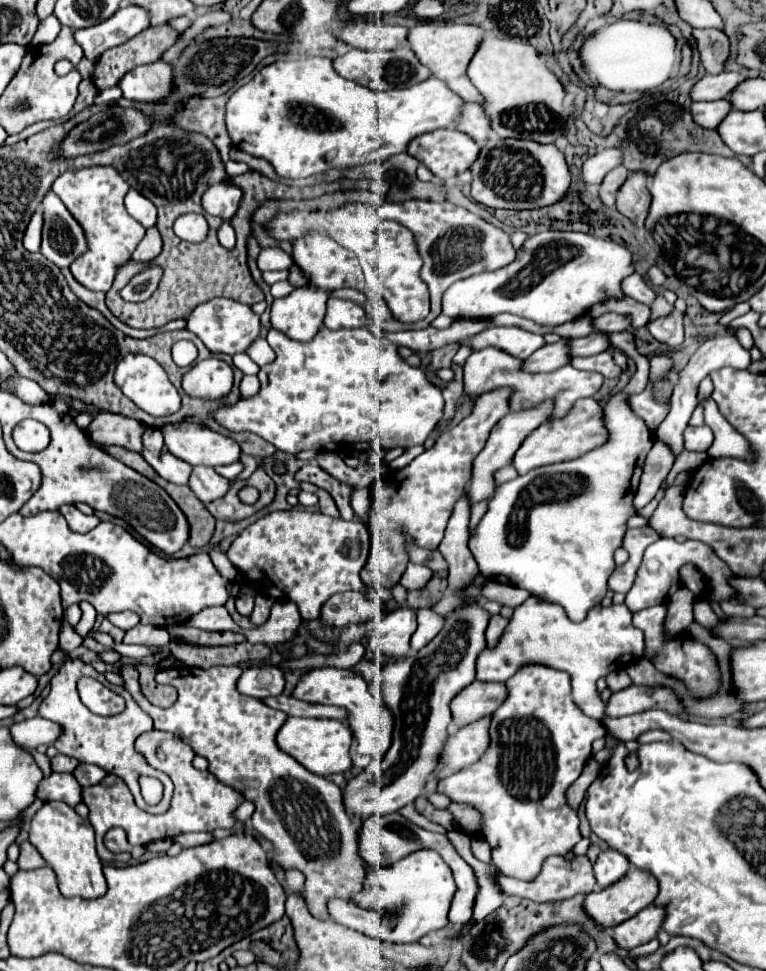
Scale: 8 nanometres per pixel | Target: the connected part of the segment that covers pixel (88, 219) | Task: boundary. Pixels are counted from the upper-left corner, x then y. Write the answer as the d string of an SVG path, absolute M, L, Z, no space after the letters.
M83 167L65 171L53 183L53 191L83 227L87 239L87 251L71 263L73 277L91 291L107 293L113 285L115 267L125 263L145 237L145 227L139 225L139 221L135 221L123 207L123 197L129 191L129 185L115 167Z

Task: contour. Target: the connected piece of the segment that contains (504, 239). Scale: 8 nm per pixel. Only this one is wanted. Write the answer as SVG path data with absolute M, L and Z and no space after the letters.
M403 201L403 203L387 203L379 205L379 213L387 219L399 221L409 231L413 231L419 255L423 259L421 279L427 281L431 293L431 313L417 323L401 323L391 317L387 303L381 297L373 297L373 303L379 307L379 325L389 331L405 331L405 329L425 329L439 313L441 313L441 297L443 293L459 279L471 277L481 271L495 271L515 259L515 249L509 241L509 235L491 223L479 219L467 209L453 203L431 203L431 201Z

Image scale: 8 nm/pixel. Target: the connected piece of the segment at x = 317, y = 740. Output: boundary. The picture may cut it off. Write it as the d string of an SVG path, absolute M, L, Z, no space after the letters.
M287 717L287 721L277 733L277 745L281 751L291 755L295 761L299 761L305 769L321 777L351 769L351 759L349 759L351 731L343 721L337 721L337 719Z

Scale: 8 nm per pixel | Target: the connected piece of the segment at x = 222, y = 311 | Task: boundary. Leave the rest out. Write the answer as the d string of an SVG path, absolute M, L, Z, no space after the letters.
M211 299L211 301L205 301L205 303L197 305L189 313L189 317L185 321L187 321L187 329L191 333L195 333L207 345L209 351L225 353L225 355L245 353L247 347L261 333L259 315L255 315L249 305L243 305L243 303L237 303L237 301L231 301L231 299Z

